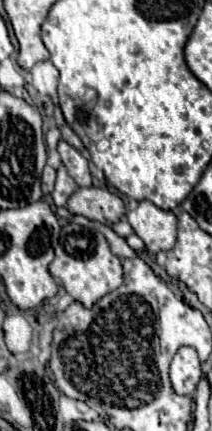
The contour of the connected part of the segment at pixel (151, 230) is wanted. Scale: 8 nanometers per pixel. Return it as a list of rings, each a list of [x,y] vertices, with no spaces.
[[[141,200],[139,206],[127,212],[127,220],[135,234],[145,242],[149,252],[171,250],[177,240],[177,216],[171,210],[161,210],[149,200]]]

